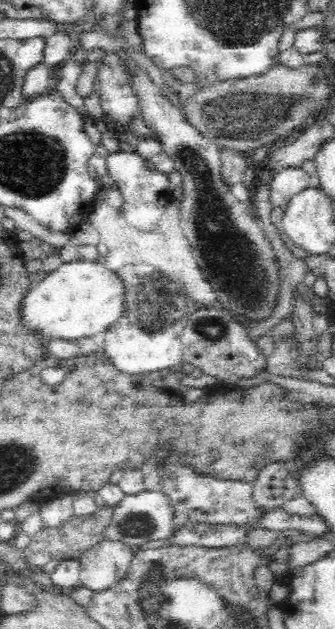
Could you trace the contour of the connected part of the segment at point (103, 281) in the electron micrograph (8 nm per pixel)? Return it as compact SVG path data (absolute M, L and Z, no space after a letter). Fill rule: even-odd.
M100 261L68 262L32 285L24 297L22 315L26 325L40 331L45 340L56 337L78 341L80 338L104 334L122 314L125 314L124 290L125 282Z

